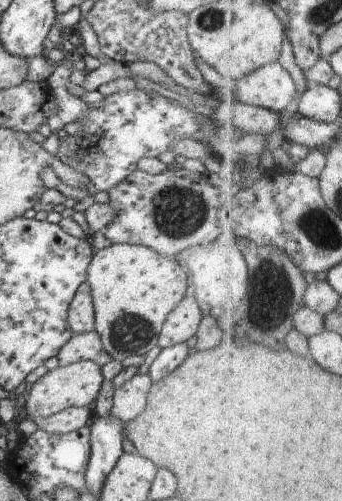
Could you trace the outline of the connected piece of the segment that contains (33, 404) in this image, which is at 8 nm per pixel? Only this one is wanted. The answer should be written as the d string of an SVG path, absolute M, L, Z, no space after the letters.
M82 360L72 365L59 366L41 377L35 384L30 385L26 394L27 401L21 401L22 413L26 417L51 417L55 413L69 409L70 407L92 408L105 379L97 363L90 360Z

